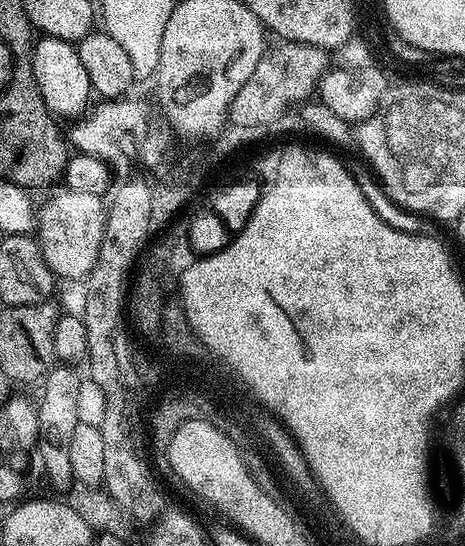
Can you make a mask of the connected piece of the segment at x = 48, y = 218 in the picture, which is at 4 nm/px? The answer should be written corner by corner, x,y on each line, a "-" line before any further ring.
62,189
38,210
38,239
43,257
59,279
83,281
96,264
102,244
108,209
105,199
96,194

